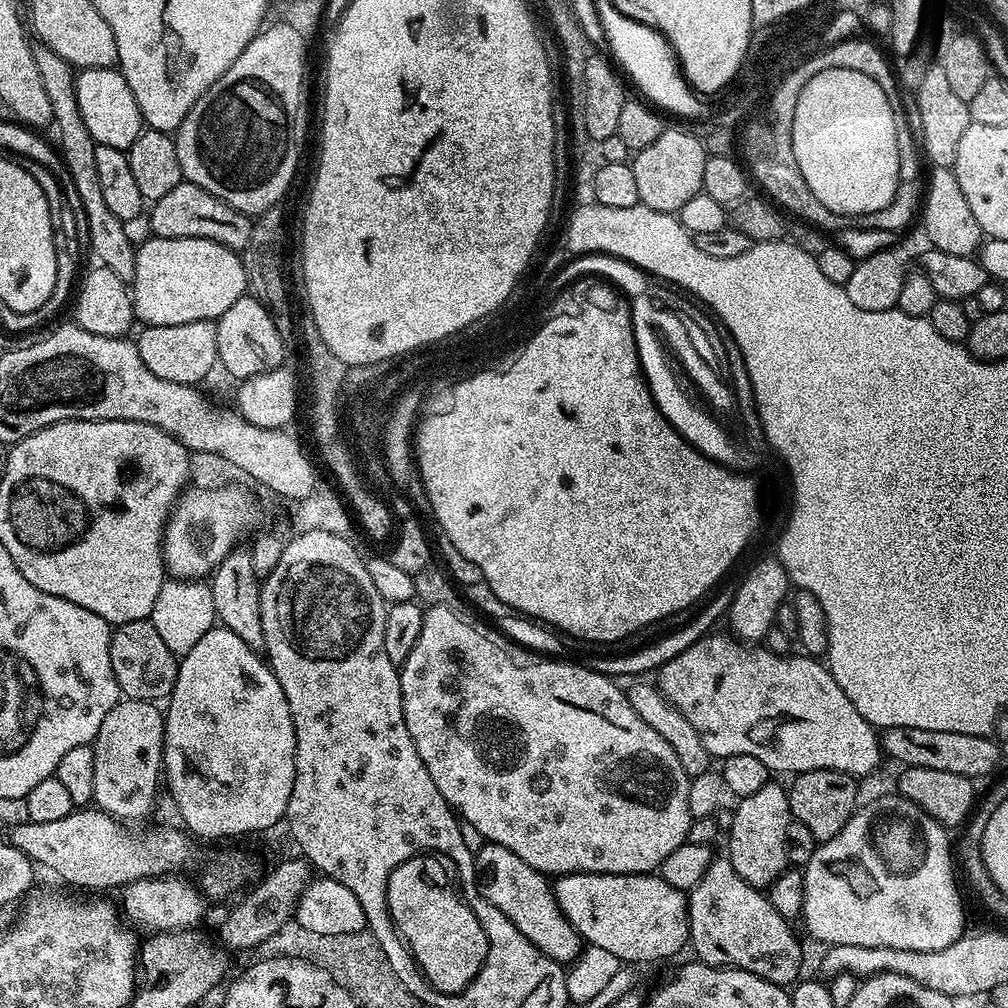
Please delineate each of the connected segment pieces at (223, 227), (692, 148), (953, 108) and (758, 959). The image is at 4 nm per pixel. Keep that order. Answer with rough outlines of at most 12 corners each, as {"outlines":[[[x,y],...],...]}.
{"outlines":[[[182,182],[147,213],[153,236],[202,238],[233,250],[253,217]],[[665,127],[631,157],[640,203],[679,213],[704,187],[706,153]],[[944,65],[914,89],[918,136],[932,168],[952,168],[973,124]],[[713,859],[688,897],[695,959],[781,986],[800,940],[761,889]]]}

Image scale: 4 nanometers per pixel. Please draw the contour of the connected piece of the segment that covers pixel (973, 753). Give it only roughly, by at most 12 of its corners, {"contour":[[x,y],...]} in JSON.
{"contour":[[889,728],[882,748],[900,766],[969,778],[1000,764],[992,738]]}

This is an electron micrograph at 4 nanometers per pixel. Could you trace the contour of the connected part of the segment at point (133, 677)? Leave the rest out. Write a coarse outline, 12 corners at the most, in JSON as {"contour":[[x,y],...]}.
{"contour":[[151,619],[115,625],[110,666],[127,699],[172,695],[180,669]]}

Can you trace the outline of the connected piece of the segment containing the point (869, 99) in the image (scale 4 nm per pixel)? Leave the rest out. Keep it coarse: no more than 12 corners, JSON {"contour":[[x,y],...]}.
{"contour":[[831,66],[796,95],[798,170],[826,210],[892,204],[900,155],[878,82]]}

